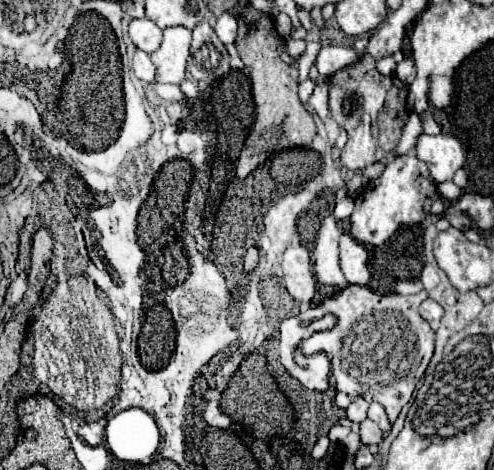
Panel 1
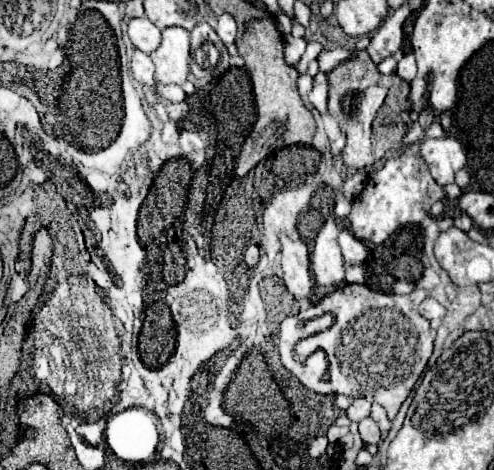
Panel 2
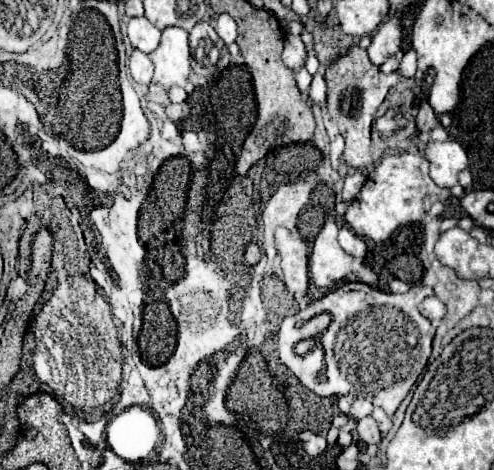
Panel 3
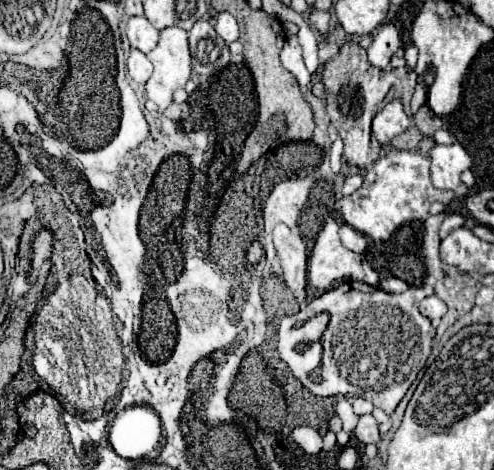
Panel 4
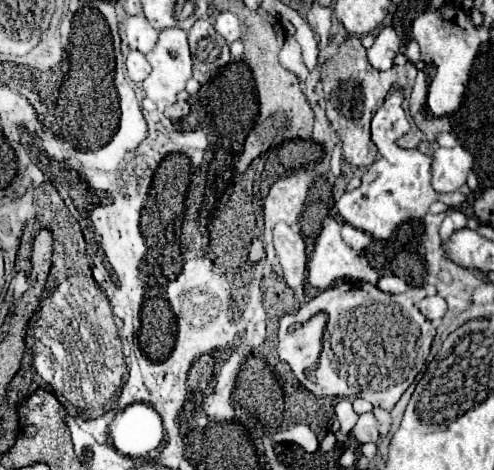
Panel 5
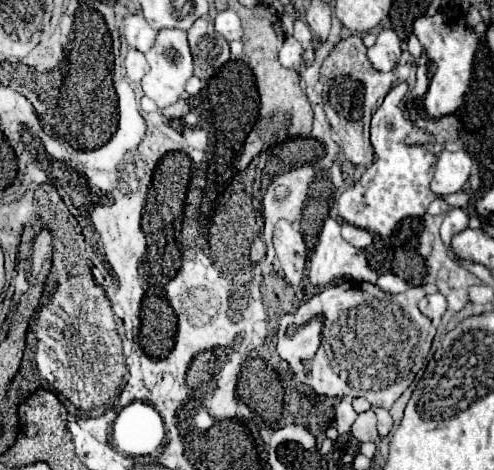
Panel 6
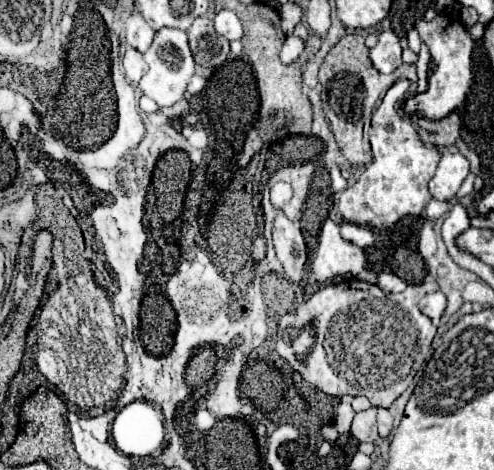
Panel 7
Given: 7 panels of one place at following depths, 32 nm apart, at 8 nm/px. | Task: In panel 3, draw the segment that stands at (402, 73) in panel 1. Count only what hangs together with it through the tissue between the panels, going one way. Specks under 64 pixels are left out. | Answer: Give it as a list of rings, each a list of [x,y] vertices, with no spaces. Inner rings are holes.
[[[410,48],[408,52],[404,52],[402,62],[400,62],[400,72],[404,76],[408,76],[408,78],[416,74],[416,50],[414,48]]]

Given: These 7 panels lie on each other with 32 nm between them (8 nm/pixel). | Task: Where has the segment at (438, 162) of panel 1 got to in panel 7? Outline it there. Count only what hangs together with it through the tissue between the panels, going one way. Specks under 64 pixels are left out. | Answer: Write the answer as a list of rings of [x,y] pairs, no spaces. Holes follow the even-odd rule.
[[[444,152],[436,168],[436,174],[428,184],[432,198],[440,202],[450,202],[450,198],[454,198],[468,172],[470,172],[470,162],[460,152],[456,154]]]

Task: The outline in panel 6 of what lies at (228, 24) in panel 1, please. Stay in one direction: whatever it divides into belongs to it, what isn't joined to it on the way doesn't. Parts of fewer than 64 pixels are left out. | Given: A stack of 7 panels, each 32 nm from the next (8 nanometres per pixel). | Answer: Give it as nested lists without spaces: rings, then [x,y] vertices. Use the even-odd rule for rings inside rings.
[[[232,10],[218,12],[214,18],[214,24],[216,24],[216,32],[222,34],[228,42],[242,38],[242,26],[240,26],[240,18],[236,16],[236,12]]]

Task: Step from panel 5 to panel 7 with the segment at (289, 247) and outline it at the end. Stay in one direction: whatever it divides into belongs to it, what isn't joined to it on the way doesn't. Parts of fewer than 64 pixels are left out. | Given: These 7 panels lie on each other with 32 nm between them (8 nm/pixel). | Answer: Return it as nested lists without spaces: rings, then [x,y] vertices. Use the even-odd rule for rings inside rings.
[[[278,214],[272,228],[274,248],[280,264],[284,264],[284,270],[292,268],[292,272],[304,272],[306,266],[306,242],[302,236],[302,230],[290,222],[284,214]]]

